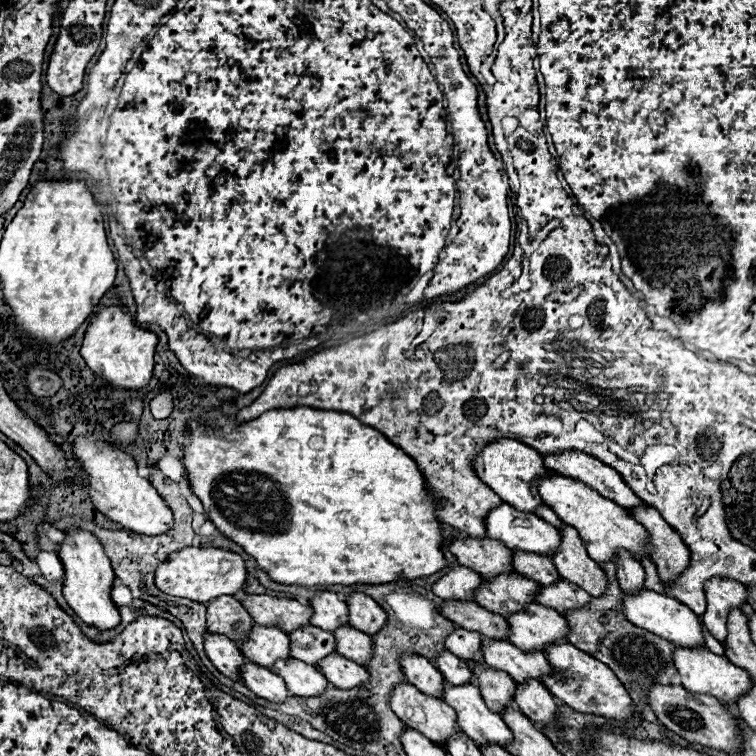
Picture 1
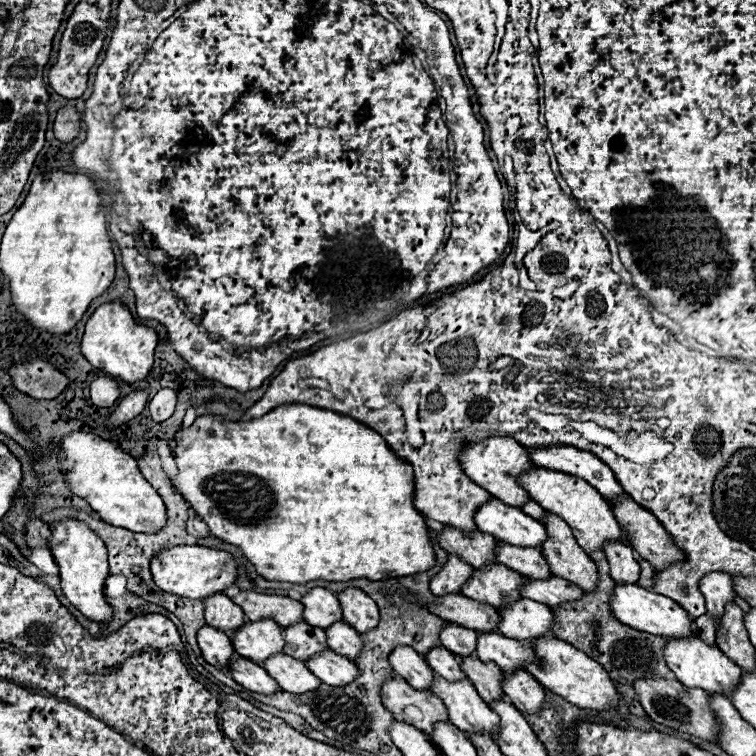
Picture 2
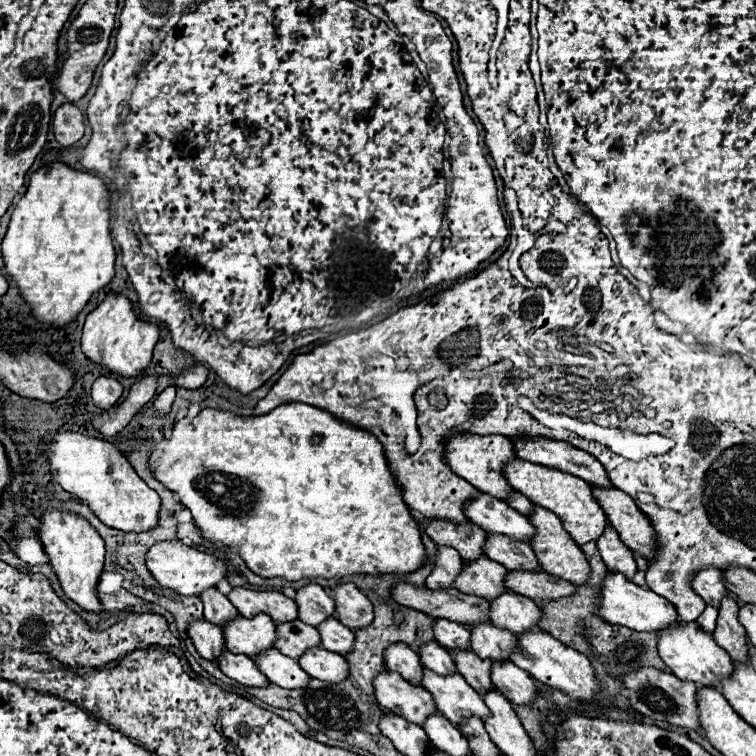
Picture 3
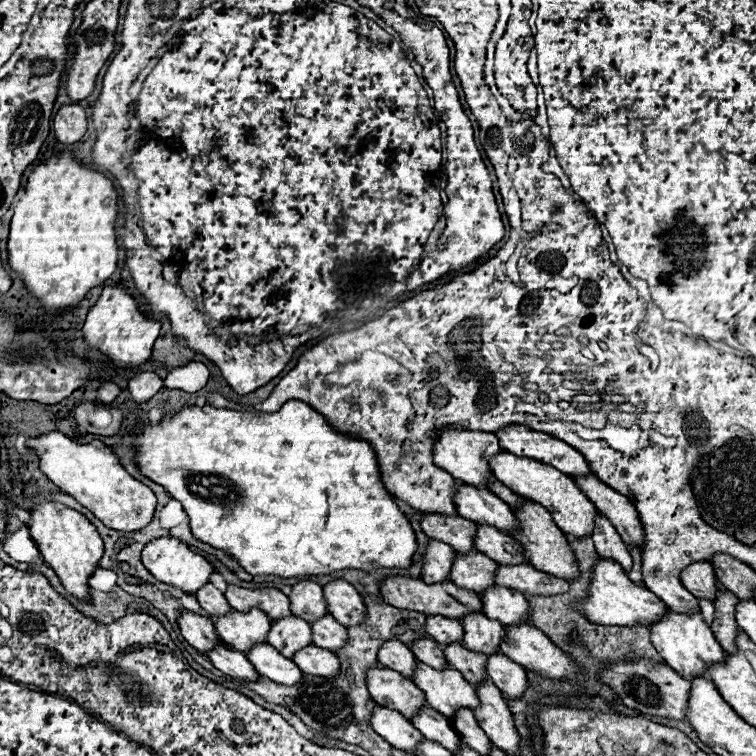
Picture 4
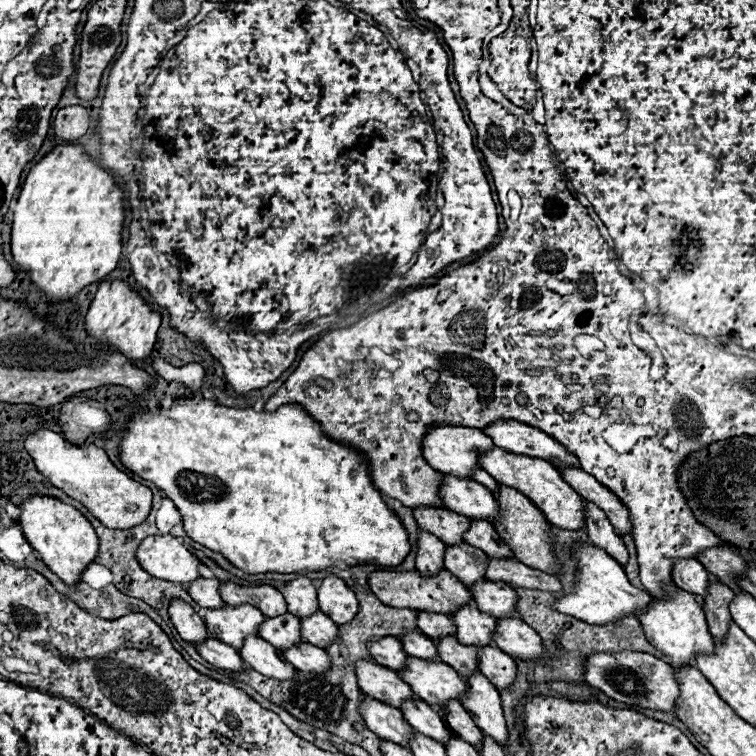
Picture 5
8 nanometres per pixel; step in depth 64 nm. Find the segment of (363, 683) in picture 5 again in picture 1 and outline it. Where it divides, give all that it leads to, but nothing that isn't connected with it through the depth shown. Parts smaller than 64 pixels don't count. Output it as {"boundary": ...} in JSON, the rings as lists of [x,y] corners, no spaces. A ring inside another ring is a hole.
{"boundary":[[[404,682],[392,688],[390,708],[406,726],[422,732],[436,744],[460,732],[456,726],[456,712],[442,698],[426,696],[412,684]]]}

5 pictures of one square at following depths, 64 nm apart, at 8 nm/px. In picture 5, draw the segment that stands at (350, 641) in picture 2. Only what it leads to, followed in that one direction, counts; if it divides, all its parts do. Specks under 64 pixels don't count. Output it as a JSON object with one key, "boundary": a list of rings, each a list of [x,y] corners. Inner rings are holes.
{"boundary":[[[322,612],[300,618],[300,626],[302,626],[300,634],[304,642],[320,646],[320,648],[326,648],[338,636],[338,626]]]}

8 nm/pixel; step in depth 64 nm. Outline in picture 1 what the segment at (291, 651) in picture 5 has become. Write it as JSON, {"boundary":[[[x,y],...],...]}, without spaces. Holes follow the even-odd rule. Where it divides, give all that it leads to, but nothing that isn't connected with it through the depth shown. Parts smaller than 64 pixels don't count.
{"boundary":[[[330,654],[322,658],[316,664],[316,668],[332,686],[342,688],[342,690],[360,686],[368,680],[368,672],[364,666],[354,664],[352,660],[346,660],[344,656],[338,656],[338,654]]]}

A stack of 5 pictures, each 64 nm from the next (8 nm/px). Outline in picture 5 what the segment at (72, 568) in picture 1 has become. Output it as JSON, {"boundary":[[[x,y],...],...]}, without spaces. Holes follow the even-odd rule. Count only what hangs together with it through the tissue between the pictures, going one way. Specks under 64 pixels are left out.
{"boundary":[[[28,496],[20,508],[20,518],[16,520],[28,540],[28,544],[38,552],[44,564],[58,574],[66,584],[80,582],[82,570],[98,554],[98,538],[92,524],[70,504],[64,504],[50,496]]]}

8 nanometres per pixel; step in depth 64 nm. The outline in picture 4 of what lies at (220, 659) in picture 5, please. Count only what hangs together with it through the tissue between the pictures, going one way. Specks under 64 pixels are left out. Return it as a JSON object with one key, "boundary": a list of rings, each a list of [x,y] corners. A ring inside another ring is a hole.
{"boundary":[[[216,644],[210,652],[206,652],[206,656],[218,670],[222,670],[228,676],[234,676],[246,682],[258,678],[258,672],[246,660],[246,656],[242,652],[234,652],[232,648],[226,648],[224,644]]]}

